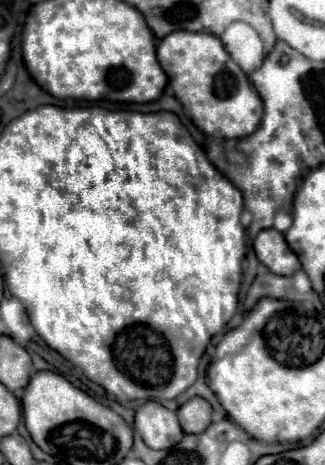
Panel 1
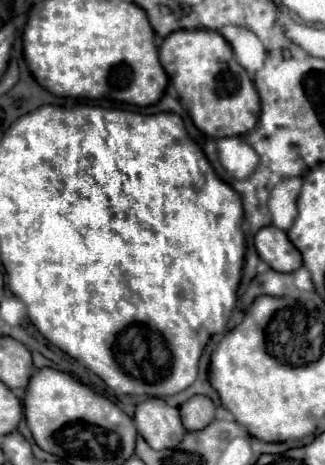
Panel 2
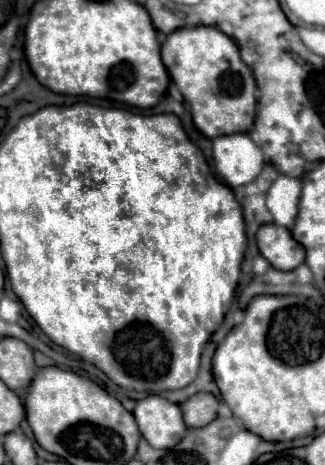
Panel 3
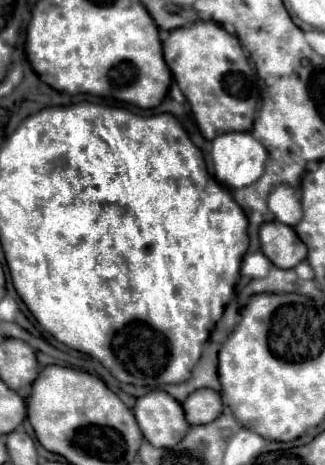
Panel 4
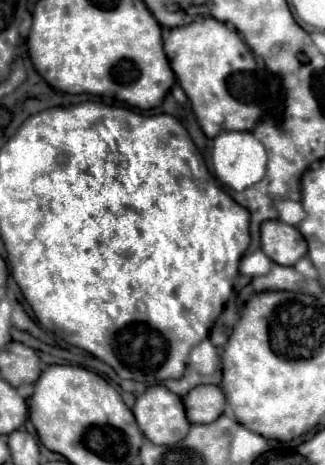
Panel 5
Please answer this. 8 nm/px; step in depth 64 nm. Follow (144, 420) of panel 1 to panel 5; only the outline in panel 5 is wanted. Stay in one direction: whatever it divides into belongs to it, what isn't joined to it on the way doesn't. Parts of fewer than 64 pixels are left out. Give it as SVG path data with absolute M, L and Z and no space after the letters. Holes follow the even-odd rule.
M160 384L138 396L132 412L140 430L154 444L176 444L190 430L180 396Z

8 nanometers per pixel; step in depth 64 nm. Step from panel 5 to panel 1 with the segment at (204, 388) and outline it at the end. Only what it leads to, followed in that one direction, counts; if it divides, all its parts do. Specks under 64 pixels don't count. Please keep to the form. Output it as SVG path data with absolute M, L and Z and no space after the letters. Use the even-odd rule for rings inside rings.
M196 396L178 408L178 418L186 434L204 432L212 422L212 406L204 398Z

